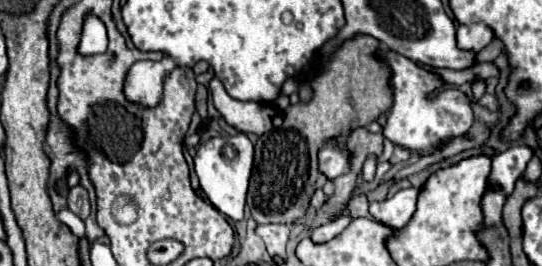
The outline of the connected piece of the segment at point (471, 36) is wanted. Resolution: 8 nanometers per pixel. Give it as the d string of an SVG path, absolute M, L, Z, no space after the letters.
M471 24L471 26L459 26L457 28L457 44L463 50L475 50L475 52L479 52L493 38L495 38L495 34L485 24Z

